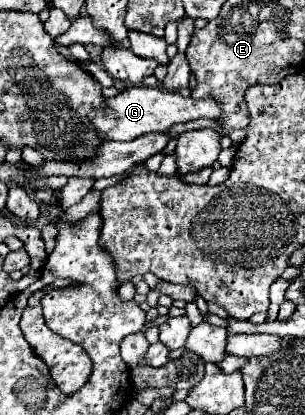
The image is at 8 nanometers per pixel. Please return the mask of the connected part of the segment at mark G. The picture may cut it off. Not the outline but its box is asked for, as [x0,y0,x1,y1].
[90,87,222,141]

